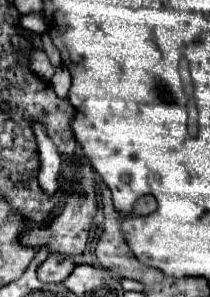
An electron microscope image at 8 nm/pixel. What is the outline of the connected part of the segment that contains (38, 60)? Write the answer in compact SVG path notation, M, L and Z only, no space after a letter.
M36 50L36 54L32 54L32 70L36 70L36 74L40 74L42 78L52 78L54 74L54 66L48 62L46 54L42 50Z

